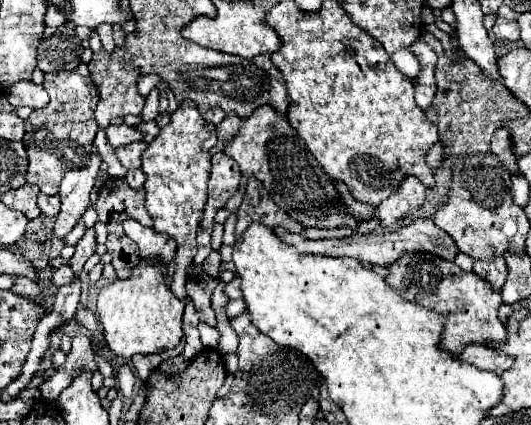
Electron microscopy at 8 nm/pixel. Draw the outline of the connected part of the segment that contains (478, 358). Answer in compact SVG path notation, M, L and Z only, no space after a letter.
M468 345L458 359L466 361L470 365L476 365L478 369L492 371L496 375L502 375L504 369L510 369L514 365L514 357L510 357L498 349L496 351L488 349L484 345Z

